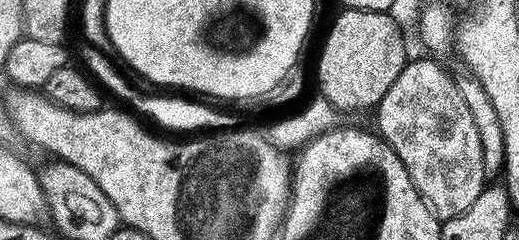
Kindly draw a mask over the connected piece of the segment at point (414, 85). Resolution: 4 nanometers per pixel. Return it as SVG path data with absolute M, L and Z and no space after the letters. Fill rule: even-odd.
M424 57L403 66L397 81L389 85L389 93L385 93L379 102L377 131L383 142L394 149L397 157L401 157L401 165L405 165L409 181L413 181L417 193L435 216L444 221L465 213L481 195L489 176L485 173L485 161L481 157L481 135L477 125L473 125L473 117L461 97L459 84L454 78L451 80L450 73L439 63L442 62Z

